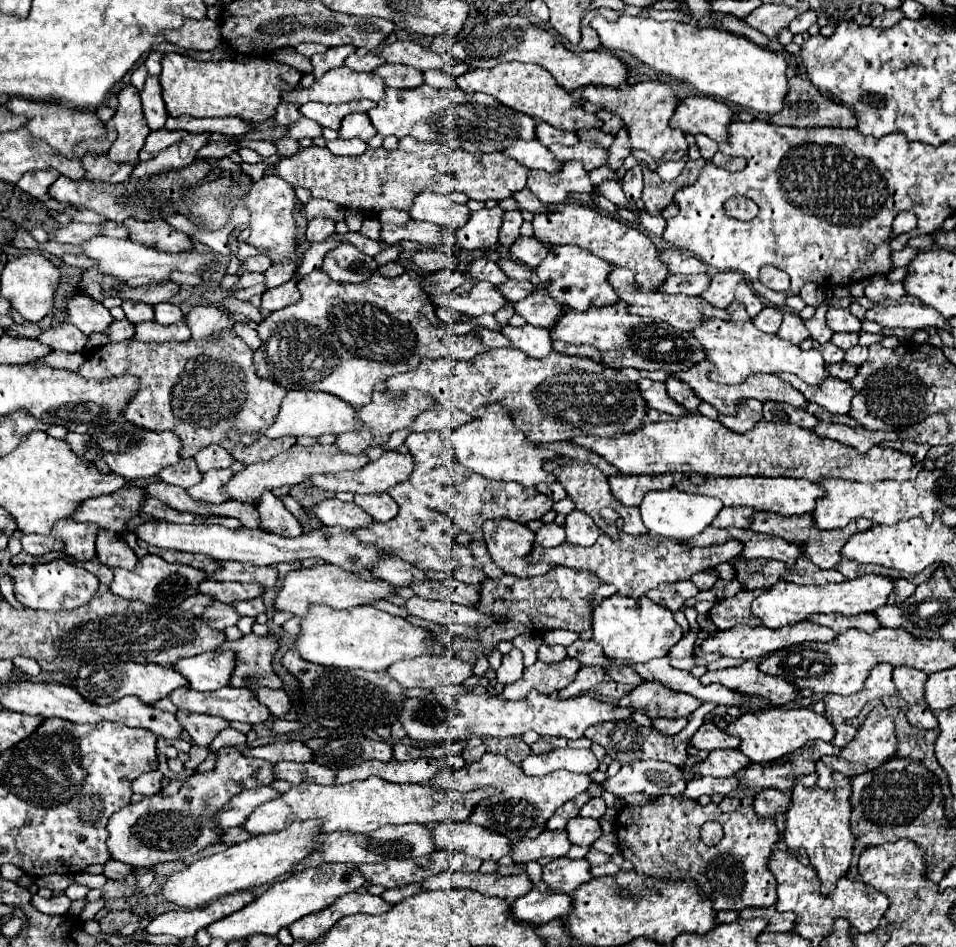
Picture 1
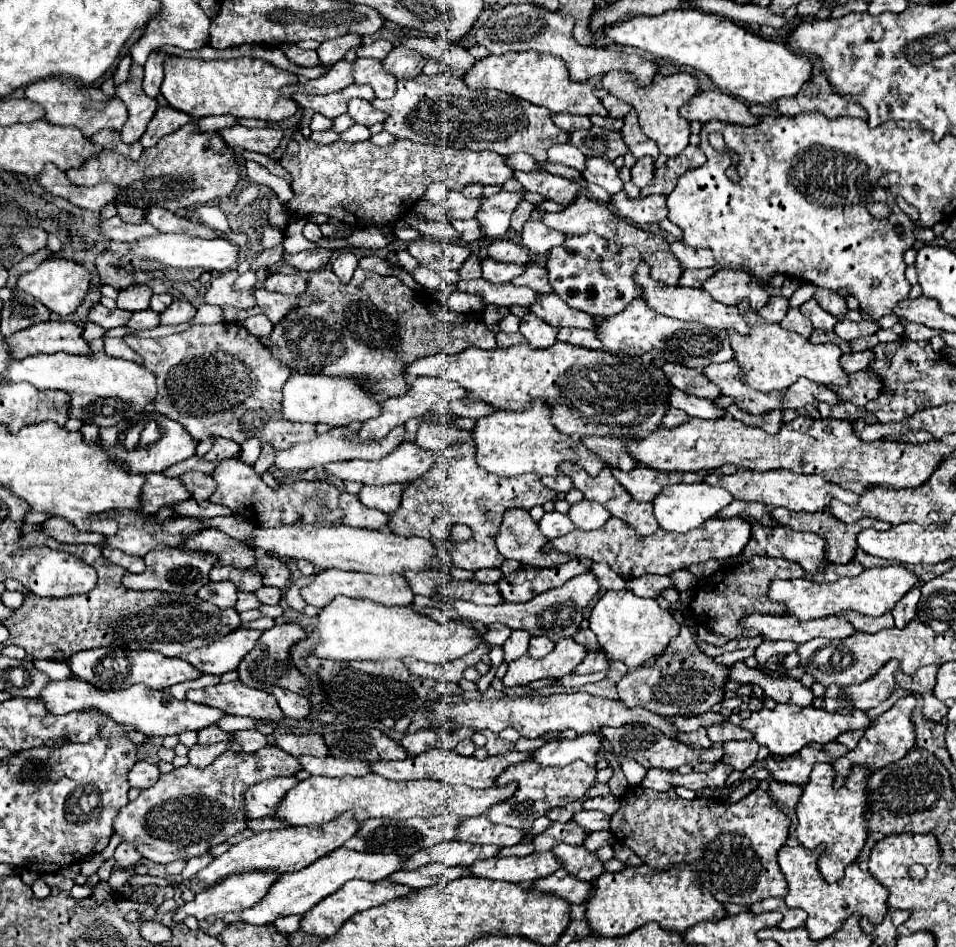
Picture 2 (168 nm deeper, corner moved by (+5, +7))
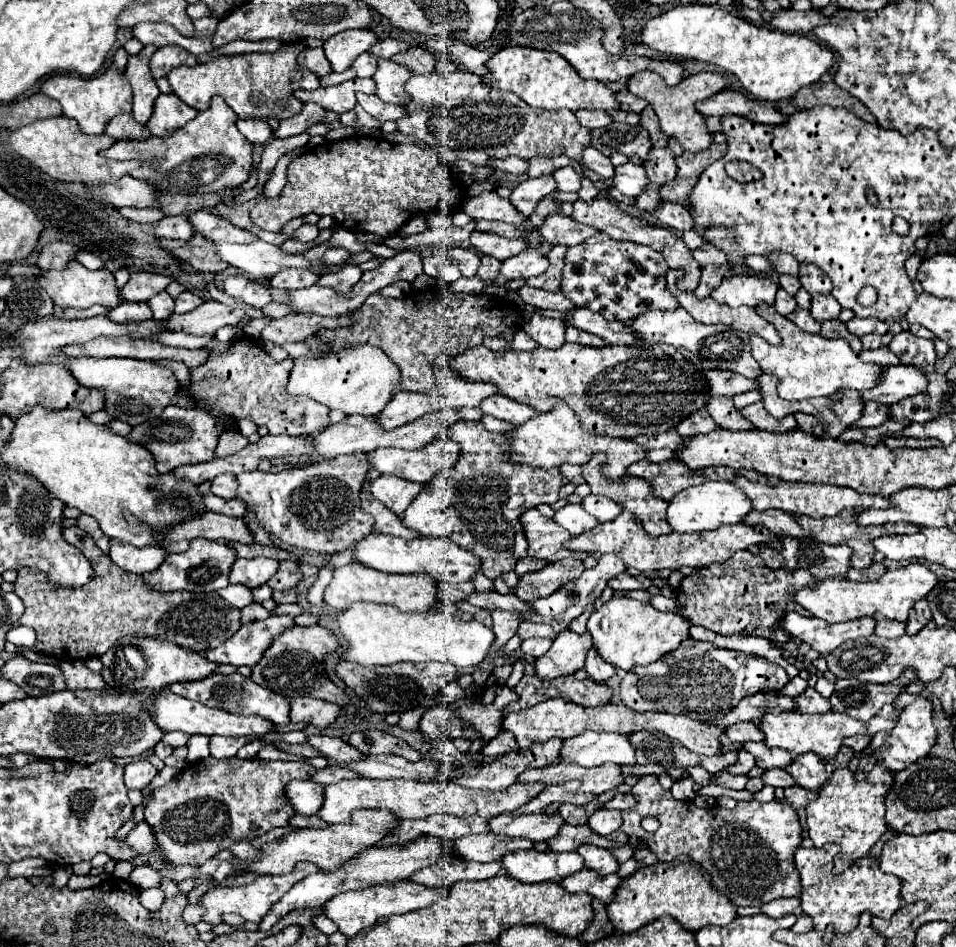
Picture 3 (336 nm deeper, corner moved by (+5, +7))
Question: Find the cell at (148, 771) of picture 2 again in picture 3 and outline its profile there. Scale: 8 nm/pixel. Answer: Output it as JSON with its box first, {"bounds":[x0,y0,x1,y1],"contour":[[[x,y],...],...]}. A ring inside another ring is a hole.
{"bounds":[124,759,158,789],"contour":[[[134,759],[124,767],[124,783],[128,789],[144,789],[158,771],[146,759]]]}

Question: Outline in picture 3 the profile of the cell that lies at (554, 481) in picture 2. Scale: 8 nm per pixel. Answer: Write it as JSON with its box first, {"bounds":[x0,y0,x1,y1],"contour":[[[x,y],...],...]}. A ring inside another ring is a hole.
{"bounds":[560,465,584,485],"contour":[[[562,465],[560,471],[564,473],[564,477],[566,477],[570,483],[574,483],[574,485],[584,483],[584,479],[582,479],[582,467],[578,467],[578,465]]]}

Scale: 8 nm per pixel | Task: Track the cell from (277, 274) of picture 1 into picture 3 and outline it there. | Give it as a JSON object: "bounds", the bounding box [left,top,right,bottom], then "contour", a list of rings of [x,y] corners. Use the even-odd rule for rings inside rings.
{"bounds":[324,249,352,265],"contour":[[[328,249],[326,253],[324,253],[324,257],[326,257],[326,261],[328,263],[334,263],[334,265],[346,265],[348,263],[348,259],[352,257],[352,253],[348,251],[348,249]]]}

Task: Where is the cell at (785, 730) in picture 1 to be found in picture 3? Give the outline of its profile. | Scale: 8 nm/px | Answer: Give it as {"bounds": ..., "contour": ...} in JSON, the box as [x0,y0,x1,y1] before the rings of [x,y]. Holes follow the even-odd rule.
{"bounds":[760,711,894,759],"contour":[[[830,711],[830,713],[822,713],[822,715],[806,715],[806,713],[766,713],[762,717],[762,725],[760,729],[766,733],[766,745],[768,747],[778,747],[778,749],[786,749],[788,753],[792,753],[794,757],[802,755],[802,753],[816,753],[822,759],[834,759],[834,753],[838,753],[838,749],[842,747],[842,741],[846,737],[854,737],[854,735],[876,735],[878,731],[890,731],[894,729],[894,721],[890,719],[882,719],[880,715],[872,717],[870,721],[862,723],[856,719],[850,719],[848,715]]]}

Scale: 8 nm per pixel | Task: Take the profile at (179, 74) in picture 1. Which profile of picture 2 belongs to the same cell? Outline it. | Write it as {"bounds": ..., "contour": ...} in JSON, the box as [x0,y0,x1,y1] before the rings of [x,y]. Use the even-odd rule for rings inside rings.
{"bounds":[162,57,298,121],"contour":[[[170,57],[164,63],[164,83],[162,95],[166,101],[194,119],[208,115],[234,115],[234,117],[254,117],[262,121],[282,121],[296,113],[298,105],[292,99],[282,97],[278,91],[282,85],[296,84],[296,75],[278,71],[274,65],[262,59],[184,59]]]}

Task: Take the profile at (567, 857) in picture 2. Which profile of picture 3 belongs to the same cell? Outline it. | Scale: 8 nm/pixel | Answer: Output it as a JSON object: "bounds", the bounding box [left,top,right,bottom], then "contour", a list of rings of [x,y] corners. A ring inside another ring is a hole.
{"bounds":[578,845,620,875],"contour":[[[582,845],[578,849],[578,853],[584,857],[586,867],[600,873],[600,875],[616,873],[618,867],[620,867],[620,863],[614,859],[614,855],[608,849],[600,849],[600,847],[594,847],[594,845]]]}

